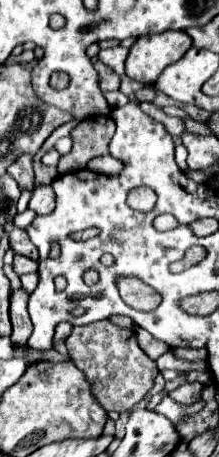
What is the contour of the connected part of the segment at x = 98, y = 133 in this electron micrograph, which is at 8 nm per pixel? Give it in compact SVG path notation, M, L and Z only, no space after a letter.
M93 116L83 122L79 122L71 130L73 148L69 154L61 156L59 160L59 172L73 172L83 170L87 162L95 156L109 154L109 140L115 132L115 122L109 116Z

